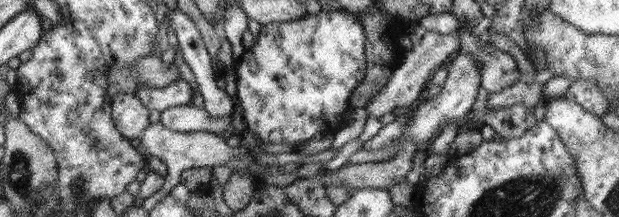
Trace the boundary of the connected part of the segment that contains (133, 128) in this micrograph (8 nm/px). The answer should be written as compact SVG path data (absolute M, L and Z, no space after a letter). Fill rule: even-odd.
M118 92L111 99L111 118L124 138L132 140L150 124L148 109L134 94Z

